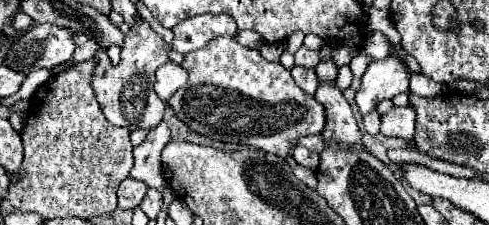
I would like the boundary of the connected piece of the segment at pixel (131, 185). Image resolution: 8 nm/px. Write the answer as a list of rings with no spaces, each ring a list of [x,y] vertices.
[[[125,178],[119,188],[117,188],[117,198],[119,198],[119,208],[137,208],[143,200],[143,196],[147,194],[149,186],[145,182],[133,180],[133,178]]]

